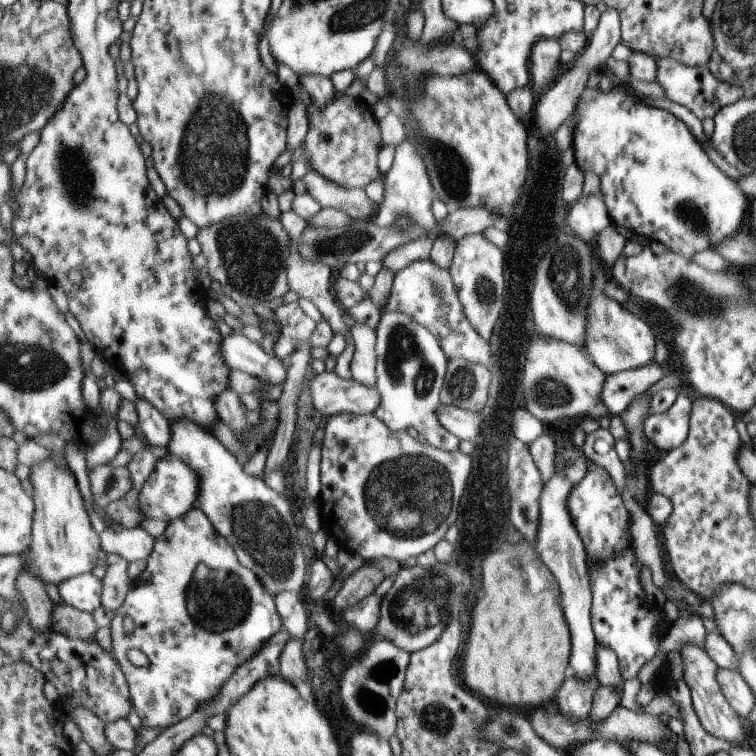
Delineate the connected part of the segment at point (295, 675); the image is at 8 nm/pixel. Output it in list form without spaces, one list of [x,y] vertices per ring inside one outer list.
[[[291,636],[289,642],[285,644],[283,652],[281,652],[281,665],[278,673],[285,680],[289,680],[291,684],[297,682],[309,683],[309,670],[307,670],[307,662],[303,656],[303,638]]]

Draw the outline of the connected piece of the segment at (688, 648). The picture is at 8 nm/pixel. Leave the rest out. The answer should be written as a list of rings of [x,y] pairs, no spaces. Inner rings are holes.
[[[692,643],[683,644],[679,652],[684,668],[683,678],[690,686],[693,706],[695,706],[695,710],[697,710],[701,728],[703,728],[707,734],[711,734],[711,736],[727,742],[729,746],[746,744],[750,729],[748,729],[748,725],[744,723],[744,720],[740,719],[739,716],[729,708],[727,700],[723,698],[722,690],[715,680],[716,666],[713,660],[707,656],[704,648],[699,648],[699,646]]]

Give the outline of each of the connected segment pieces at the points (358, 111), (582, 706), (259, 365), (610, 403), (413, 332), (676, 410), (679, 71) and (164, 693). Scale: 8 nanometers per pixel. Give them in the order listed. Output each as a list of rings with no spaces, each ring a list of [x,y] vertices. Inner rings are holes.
[[[342,93],[323,110],[314,101],[307,105],[309,132],[304,142],[307,168],[319,172],[323,178],[345,188],[364,188],[369,186],[381,172],[377,166],[379,152],[384,140],[381,136],[380,122],[375,120],[369,104],[359,97]]]
[[[572,675],[559,690],[555,702],[557,709],[561,710],[561,714],[565,714],[567,718],[577,718],[577,722],[581,722],[583,718],[590,716],[595,693],[600,686],[601,682],[597,675],[587,682]]]
[[[233,333],[221,340],[221,356],[229,368],[253,375],[272,385],[287,380],[287,363],[277,358],[276,353],[267,354],[261,345],[243,334]]]
[[[653,362],[643,368],[611,374],[607,376],[601,398],[611,415],[620,416],[627,411],[637,396],[641,396],[667,375],[677,372],[676,365],[661,366],[659,362]]]
[[[385,312],[380,315],[375,328],[377,334],[377,387],[381,393],[381,406],[377,408],[376,415],[393,431],[405,431],[407,428],[414,428],[421,436],[424,436],[427,443],[437,448],[453,452],[459,448],[459,438],[451,434],[442,422],[439,422],[439,408],[443,406],[441,391],[445,384],[448,362],[442,343],[426,326],[419,324],[413,316],[403,312]]]
[[[680,394],[667,412],[647,418],[645,432],[653,448],[666,454],[681,446],[689,438],[693,409],[694,400]]]
[[[669,57],[658,60],[657,66],[659,66],[657,82],[664,89],[665,96],[673,102],[686,106],[700,121],[704,118],[713,118],[719,108],[733,104],[735,100],[747,94],[741,85],[717,80],[706,66],[687,66]]]
[[[197,506],[187,512],[185,516],[168,523],[165,532],[156,538],[147,568],[142,571],[139,578],[136,579],[135,585],[127,595],[125,604],[122,604],[122,608],[119,608],[119,610],[115,612],[110,624],[112,649],[115,652],[119,664],[122,666],[123,672],[126,674],[127,682],[129,682],[130,685],[131,698],[133,698],[133,707],[142,721],[142,726],[165,729],[193,716],[199,707],[213,701],[214,698],[217,697],[217,694],[222,692],[223,686],[230,680],[230,677],[234,676],[235,670],[238,670],[239,666],[251,660],[253,656],[271,640],[271,637],[279,634],[283,628],[282,615],[279,614],[275,595],[271,594],[271,592],[265,588],[265,584],[261,582],[261,579],[255,574],[254,570],[243,566],[243,563],[239,562],[238,554],[235,552],[234,546],[231,546],[228,539],[222,534],[219,534],[218,528],[211,522],[207,513],[203,512],[203,509]],[[124,616],[125,618],[129,616],[134,622],[135,628],[133,628],[132,632],[125,630],[125,622],[121,621]],[[131,648],[139,649],[148,657],[149,664],[146,667],[131,664],[131,660],[129,660],[129,650],[131,650]]]

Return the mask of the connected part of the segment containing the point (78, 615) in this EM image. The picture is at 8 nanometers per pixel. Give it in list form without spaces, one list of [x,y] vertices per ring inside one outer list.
[[[62,603],[53,606],[53,630],[66,634],[73,639],[95,640],[97,636],[97,622],[91,613],[79,610],[74,606]]]

